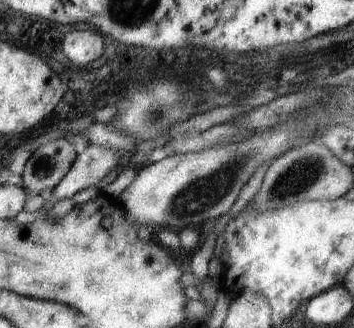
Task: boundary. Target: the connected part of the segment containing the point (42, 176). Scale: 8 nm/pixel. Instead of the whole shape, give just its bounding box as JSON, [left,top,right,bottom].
[19,138,76,193]

